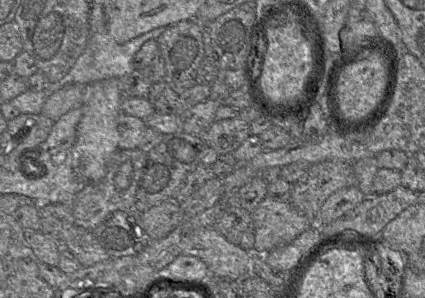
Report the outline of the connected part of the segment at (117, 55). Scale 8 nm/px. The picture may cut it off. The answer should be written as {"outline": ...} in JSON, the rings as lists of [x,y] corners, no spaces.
{"outline":[[[166,28],[154,29],[124,44],[118,44],[108,33],[92,33],[87,47],[78,57],[72,68],[61,80],[52,83],[52,91],[70,84],[90,84],[108,78],[120,79],[125,75],[129,75],[134,70],[133,59],[141,46],[148,40],[157,40]]]}

